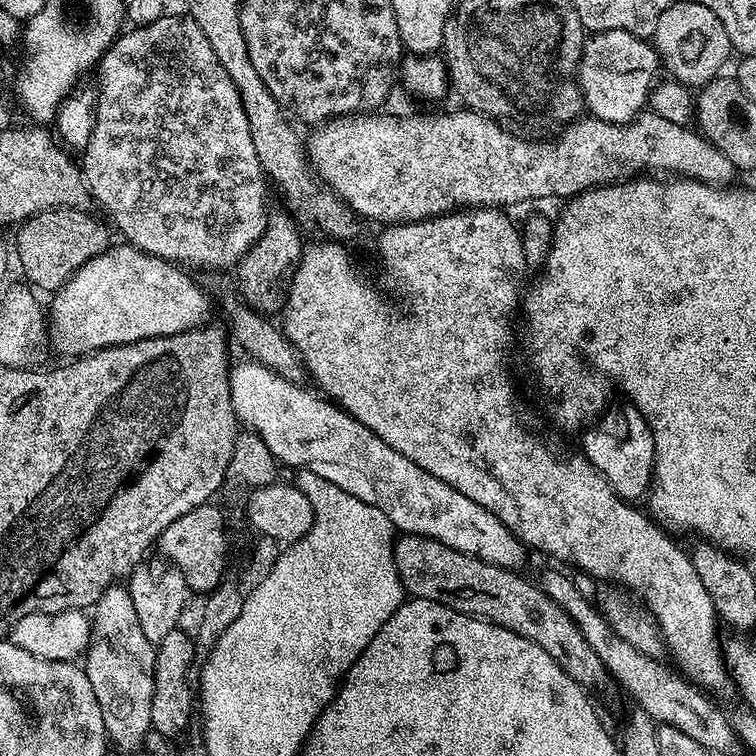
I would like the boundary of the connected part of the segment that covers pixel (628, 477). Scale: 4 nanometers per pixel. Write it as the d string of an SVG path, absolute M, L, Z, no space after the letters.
M633 411L631 415L628 420L628 436L611 436L608 432L585 431L582 455L602 474L602 478L606 478L606 482L616 491L620 499L640 502L647 497L648 490L652 486L656 447L652 428L645 422L642 413Z

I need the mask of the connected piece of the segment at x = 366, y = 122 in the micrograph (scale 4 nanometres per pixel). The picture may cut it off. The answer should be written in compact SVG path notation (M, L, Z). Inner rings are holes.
M459 110L460 112L440 112L437 116L376 116L380 114L353 114L350 116L335 116L333 120L325 120L323 124L311 129L312 137L307 137L306 151L308 163L312 166L312 171L344 201L350 205L353 212L365 221L377 220L380 226L390 224L409 224L415 220L429 220L432 216L442 216L445 212L455 212L465 208L498 208L507 209L507 204L524 204L527 200L544 200L547 196L564 196L571 198L589 188L603 186L605 184L615 184L627 181L629 178L636 178L644 174L671 174L676 178L687 178L697 180L703 184L714 184L717 186L728 186L733 183L732 175L737 175L738 170L722 154L722 150L715 148L705 136L701 136L699 131L693 130L687 124L669 122L656 112L645 110L634 120L626 124L615 124L606 120L599 120L597 116L588 114L579 120L573 120L571 124L564 125L557 140L552 138L528 138L523 140L520 136L515 136L501 121L493 120L490 116L483 116L480 112L471 110Z

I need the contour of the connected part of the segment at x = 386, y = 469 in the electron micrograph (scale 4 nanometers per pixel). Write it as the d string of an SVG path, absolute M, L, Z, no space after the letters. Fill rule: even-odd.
M248 358L245 361L245 364L240 364L237 368L235 365L228 377L234 414L245 429L251 429L261 436L273 458L285 469L288 467L291 470L318 474L318 478L334 482L334 486L346 490L346 494L354 494L354 498L362 498L362 502L382 510L386 518L390 518L397 533L437 540L442 542L442 546L450 546L462 554L477 556L500 568L523 569L526 546L509 528L502 526L502 522L498 522L498 518L494 518L490 510L478 506L478 502L470 502L466 494L458 494L458 490L454 490L454 486L446 486L442 478L426 474L422 466L410 462L406 454L398 454L398 450L386 446L386 442L382 442L382 438L378 438L374 430L362 426L362 422L355 420L339 404L325 398L319 391L311 392L303 383L287 381L254 359Z

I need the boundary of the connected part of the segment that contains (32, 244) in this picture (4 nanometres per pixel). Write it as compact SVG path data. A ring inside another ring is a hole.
M78 208L39 212L15 229L14 252L16 256L20 255L20 264L26 276L24 278L33 289L41 288L47 294L55 293L83 264L90 262L90 258L110 247L109 225L90 213Z

